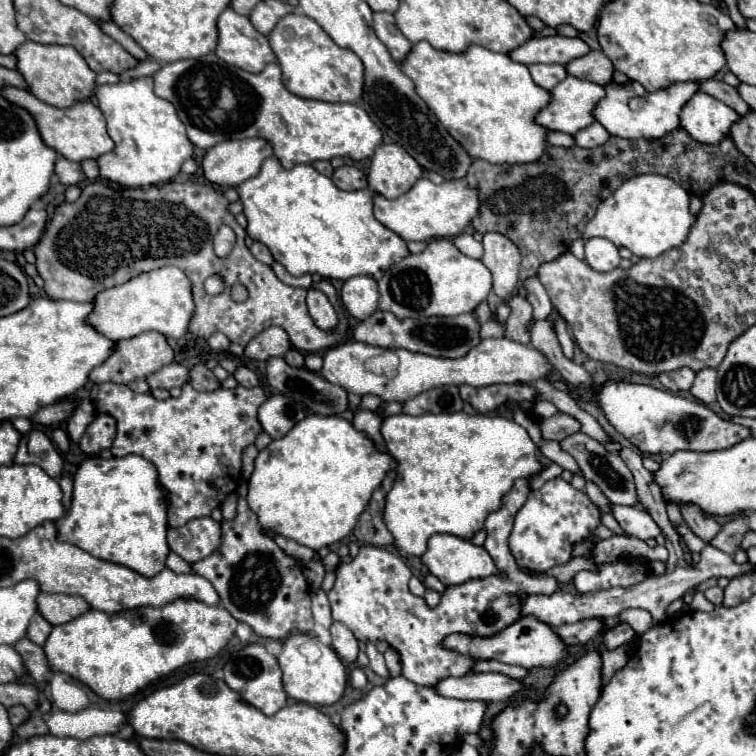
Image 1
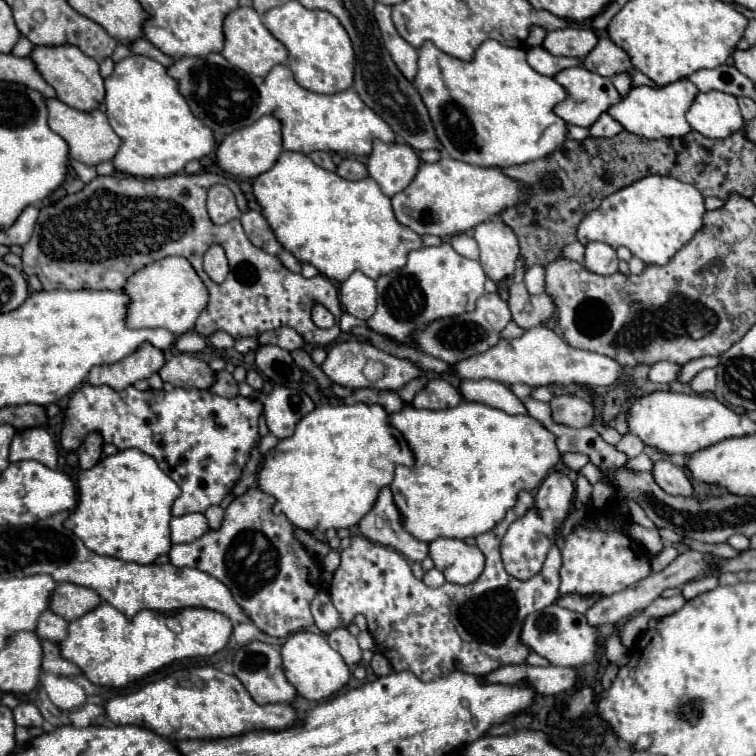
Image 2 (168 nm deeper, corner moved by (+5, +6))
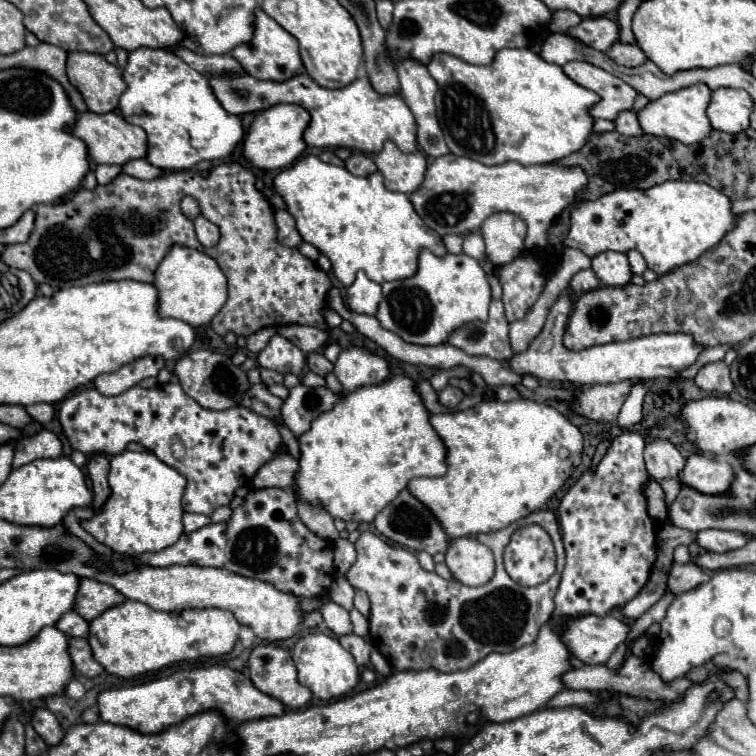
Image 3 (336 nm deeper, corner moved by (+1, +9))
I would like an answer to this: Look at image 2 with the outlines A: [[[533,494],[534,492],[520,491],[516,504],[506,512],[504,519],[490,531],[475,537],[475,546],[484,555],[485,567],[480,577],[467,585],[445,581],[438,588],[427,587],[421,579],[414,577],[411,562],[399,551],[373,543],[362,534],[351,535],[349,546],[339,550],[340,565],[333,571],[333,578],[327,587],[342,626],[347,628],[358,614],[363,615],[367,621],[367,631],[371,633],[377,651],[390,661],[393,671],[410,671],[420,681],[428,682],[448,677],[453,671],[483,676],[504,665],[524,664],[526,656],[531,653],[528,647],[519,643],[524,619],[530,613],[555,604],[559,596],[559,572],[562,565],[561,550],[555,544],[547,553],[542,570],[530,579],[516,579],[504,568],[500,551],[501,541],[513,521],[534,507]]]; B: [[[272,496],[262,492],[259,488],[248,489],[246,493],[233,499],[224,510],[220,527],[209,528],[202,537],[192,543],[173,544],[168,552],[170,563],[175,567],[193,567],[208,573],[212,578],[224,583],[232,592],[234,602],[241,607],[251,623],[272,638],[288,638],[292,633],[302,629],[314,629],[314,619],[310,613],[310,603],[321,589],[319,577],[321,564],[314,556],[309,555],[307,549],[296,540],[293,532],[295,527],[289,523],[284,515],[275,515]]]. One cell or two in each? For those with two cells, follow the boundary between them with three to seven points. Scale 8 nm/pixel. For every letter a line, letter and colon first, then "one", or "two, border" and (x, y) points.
A: one
B: one

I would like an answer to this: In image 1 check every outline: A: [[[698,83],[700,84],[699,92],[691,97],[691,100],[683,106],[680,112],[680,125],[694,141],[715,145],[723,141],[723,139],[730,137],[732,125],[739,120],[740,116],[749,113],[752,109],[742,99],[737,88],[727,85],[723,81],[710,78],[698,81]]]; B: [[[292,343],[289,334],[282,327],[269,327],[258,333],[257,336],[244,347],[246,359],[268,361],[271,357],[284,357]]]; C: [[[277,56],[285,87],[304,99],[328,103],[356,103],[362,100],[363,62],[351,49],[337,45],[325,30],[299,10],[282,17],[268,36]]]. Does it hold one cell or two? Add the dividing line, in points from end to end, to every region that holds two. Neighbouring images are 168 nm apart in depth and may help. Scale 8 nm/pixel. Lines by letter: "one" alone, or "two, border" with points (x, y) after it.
A: two, border (700, 90), (728, 104), (740, 115)
B: one
C: one

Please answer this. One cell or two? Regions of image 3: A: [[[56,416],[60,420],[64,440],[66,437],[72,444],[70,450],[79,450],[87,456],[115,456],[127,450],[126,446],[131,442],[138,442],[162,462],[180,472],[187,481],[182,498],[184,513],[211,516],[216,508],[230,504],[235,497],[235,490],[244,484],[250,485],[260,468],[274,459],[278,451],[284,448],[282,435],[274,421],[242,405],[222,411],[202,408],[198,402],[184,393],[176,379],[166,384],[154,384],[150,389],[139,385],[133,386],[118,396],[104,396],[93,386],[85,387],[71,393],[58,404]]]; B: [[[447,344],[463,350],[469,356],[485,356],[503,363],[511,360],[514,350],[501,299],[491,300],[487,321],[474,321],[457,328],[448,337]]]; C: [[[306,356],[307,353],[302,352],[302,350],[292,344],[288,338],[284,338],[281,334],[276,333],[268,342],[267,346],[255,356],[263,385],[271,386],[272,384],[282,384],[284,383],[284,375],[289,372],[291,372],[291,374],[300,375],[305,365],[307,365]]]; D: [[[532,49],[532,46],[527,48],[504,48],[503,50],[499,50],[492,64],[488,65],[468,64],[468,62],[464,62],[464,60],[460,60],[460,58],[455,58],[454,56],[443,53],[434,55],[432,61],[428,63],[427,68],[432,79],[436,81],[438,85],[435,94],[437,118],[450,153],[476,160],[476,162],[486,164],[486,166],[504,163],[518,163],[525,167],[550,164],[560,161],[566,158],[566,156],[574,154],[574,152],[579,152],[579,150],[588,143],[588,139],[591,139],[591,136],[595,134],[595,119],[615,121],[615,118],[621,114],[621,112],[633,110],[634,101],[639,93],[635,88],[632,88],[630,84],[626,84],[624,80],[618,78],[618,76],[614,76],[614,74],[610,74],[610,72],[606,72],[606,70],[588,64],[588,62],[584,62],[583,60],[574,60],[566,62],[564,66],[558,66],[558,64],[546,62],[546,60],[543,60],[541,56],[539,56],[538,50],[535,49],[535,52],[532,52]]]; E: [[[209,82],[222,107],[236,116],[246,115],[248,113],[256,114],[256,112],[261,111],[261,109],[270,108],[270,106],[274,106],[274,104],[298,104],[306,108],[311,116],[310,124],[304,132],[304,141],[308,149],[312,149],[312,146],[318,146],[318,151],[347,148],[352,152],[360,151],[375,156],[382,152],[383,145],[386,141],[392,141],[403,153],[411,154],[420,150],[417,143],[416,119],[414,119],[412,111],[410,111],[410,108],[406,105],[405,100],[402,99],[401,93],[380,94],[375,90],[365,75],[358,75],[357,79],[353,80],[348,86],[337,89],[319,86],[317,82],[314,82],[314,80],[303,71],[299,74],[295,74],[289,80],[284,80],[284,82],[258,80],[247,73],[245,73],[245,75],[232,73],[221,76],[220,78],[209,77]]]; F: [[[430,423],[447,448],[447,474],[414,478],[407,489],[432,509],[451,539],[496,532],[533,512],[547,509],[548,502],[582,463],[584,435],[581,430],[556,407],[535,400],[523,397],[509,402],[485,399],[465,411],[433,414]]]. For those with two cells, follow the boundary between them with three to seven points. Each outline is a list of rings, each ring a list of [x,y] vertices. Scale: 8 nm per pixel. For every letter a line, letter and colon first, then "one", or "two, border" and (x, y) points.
A: one
B: one
C: two, border (259, 367), (275, 369), (283, 375)
D: two, border (561, 66), (569, 77), (599, 96), (599, 100), (589, 110), (595, 118)
E: one
F: one

